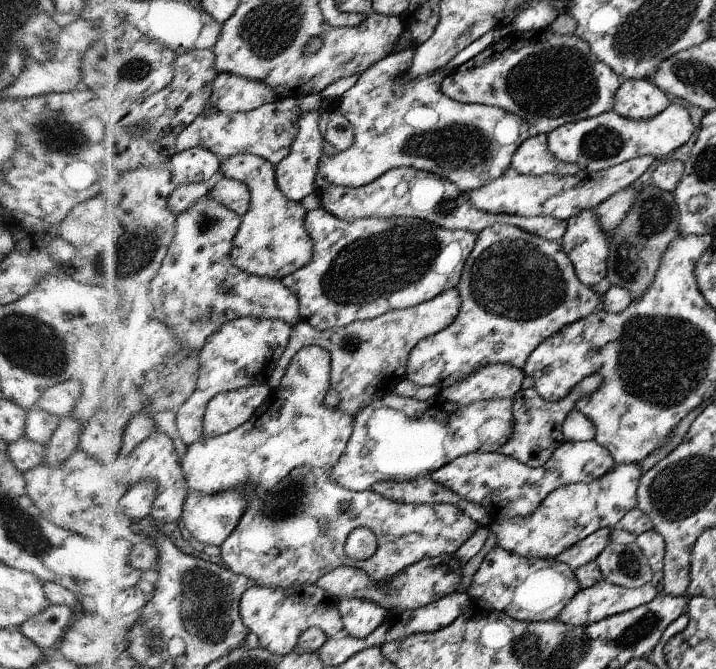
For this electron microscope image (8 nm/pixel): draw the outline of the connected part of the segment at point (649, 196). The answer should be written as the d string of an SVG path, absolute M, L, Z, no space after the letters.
M647 181L642 184L637 201L633 202L620 225L608 234L608 280L612 285L626 288L633 300L650 287L662 254L670 242L679 236L678 216L678 206L672 193L663 192Z

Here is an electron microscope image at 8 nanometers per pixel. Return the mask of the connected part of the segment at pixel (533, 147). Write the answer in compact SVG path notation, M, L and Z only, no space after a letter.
M546 134L530 136L513 155L510 167L518 171L518 175L541 176L558 174L573 176L582 168L569 164L554 157L549 150L549 140Z

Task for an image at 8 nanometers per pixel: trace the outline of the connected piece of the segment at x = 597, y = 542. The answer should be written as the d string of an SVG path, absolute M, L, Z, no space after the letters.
M602 528L597 533L590 534L582 541L576 542L570 549L562 552L555 558L557 562L567 565L571 570L577 569L595 561L595 559L609 545L609 536L612 529Z

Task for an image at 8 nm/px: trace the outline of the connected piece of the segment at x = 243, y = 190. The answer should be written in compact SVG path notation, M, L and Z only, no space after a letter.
M225 177L214 188L212 197L244 216L253 206L253 193L246 182Z

